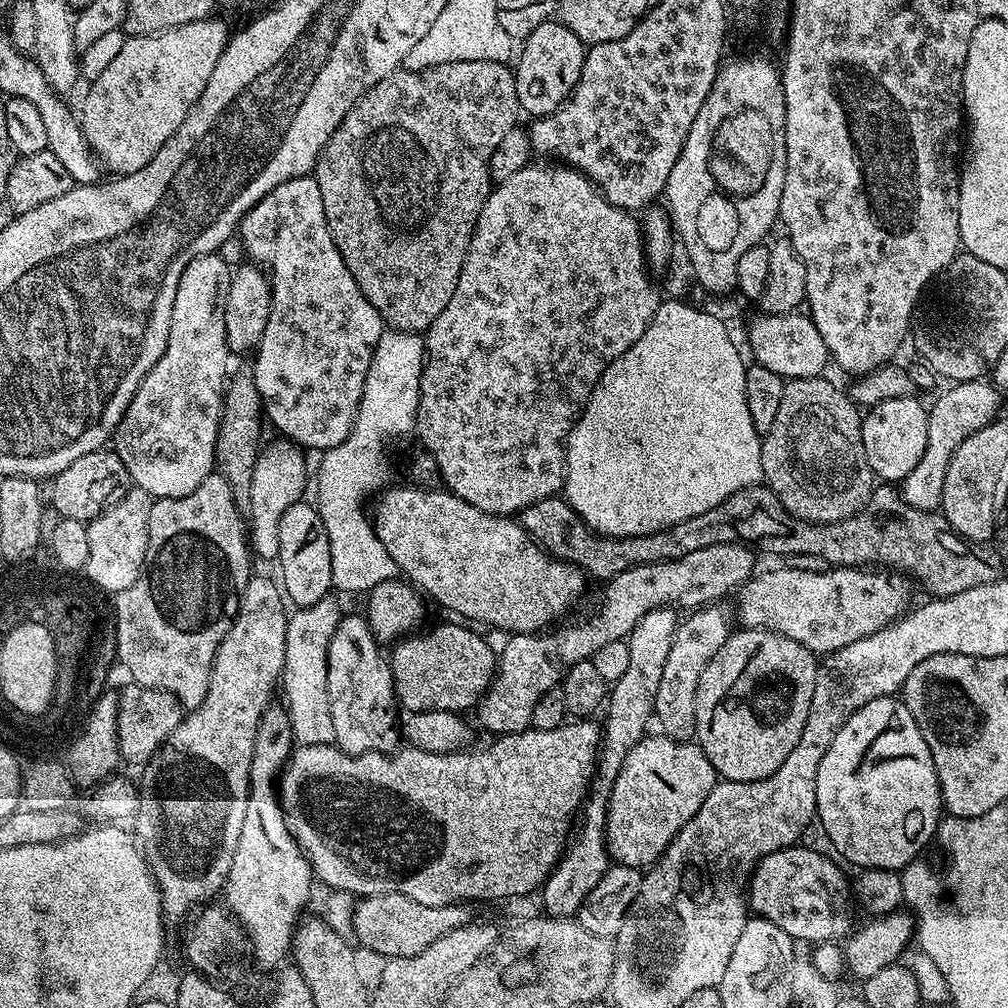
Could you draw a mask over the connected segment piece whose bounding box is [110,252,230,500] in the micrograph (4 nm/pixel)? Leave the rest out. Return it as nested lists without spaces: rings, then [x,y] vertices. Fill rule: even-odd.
[[[214,252],[194,258],[182,270],[178,294],[174,294],[174,310],[170,318],[170,334],[166,350],[158,362],[142,378],[126,414],[118,422],[110,441],[122,458],[122,466],[130,474],[135,487],[146,490],[153,498],[182,498],[194,490],[216,467],[216,439],[220,429],[220,414],[224,410],[226,381],[229,379],[228,343],[224,325],[224,294],[228,291],[230,265]]]

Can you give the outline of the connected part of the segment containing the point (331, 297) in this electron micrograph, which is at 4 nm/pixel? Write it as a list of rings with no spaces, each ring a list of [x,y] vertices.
[[[309,174],[307,176],[299,176],[298,178],[290,178],[286,182],[274,186],[274,190],[270,190],[270,194],[266,194],[261,198],[240,219],[238,240],[242,245],[243,255],[251,263],[263,266],[266,269],[268,283],[272,285],[270,318],[266,322],[266,330],[262,334],[259,346],[254,349],[256,361],[253,362],[252,369],[250,369],[250,375],[260,395],[263,415],[266,417],[267,423],[269,420],[280,431],[277,433],[283,439],[291,440],[292,443],[300,445],[305,450],[317,448],[317,453],[323,454],[329,448],[338,446],[352,433],[352,427],[356,421],[356,411],[360,405],[362,390],[366,382],[366,374],[370,370],[370,362],[374,358],[374,350],[378,346],[378,338],[382,338],[382,334],[386,330],[384,319],[380,317],[378,310],[374,310],[374,306],[370,306],[370,302],[366,302],[362,290],[358,290],[358,282],[354,282],[354,274],[350,274],[350,270],[346,270],[346,262],[342,262],[342,254],[338,250],[338,246],[328,229],[326,210],[322,210],[322,190],[318,190],[318,182],[315,175]]]

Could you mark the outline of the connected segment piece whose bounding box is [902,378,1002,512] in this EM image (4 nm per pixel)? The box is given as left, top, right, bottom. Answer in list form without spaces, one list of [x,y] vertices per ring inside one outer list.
[[[987,379],[961,380],[948,386],[948,389],[928,408],[926,426],[926,450],[918,458],[918,466],[902,481],[904,501],[918,510],[937,511],[942,502],[942,486],[946,483],[946,469],[950,467],[950,458],[954,450],[970,438],[982,426],[986,426],[1002,407],[1001,393]]]

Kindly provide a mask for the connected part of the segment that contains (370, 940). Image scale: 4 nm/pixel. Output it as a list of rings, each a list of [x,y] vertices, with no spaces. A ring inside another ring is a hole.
[[[401,892],[378,894],[363,897],[352,911],[351,935],[356,936],[355,943],[377,952],[380,958],[389,956],[413,956],[422,954],[430,942],[438,942],[450,930],[473,923],[474,916],[467,903],[447,904],[446,906],[422,906],[414,898],[406,898]]]

